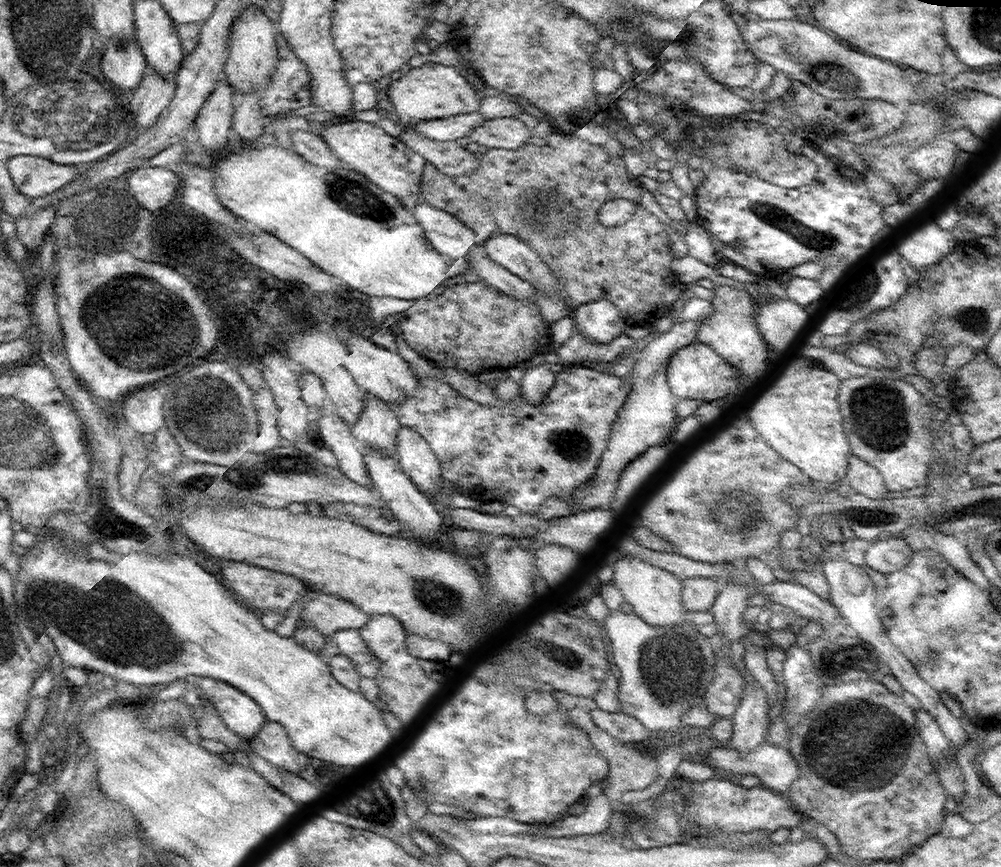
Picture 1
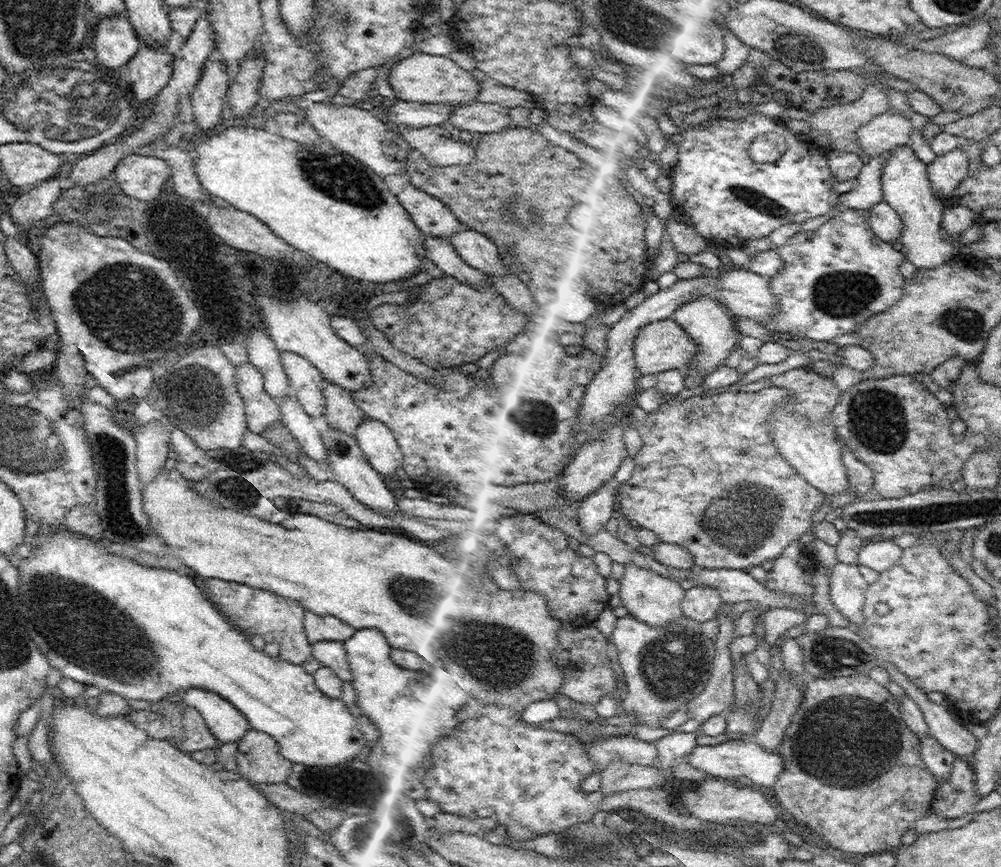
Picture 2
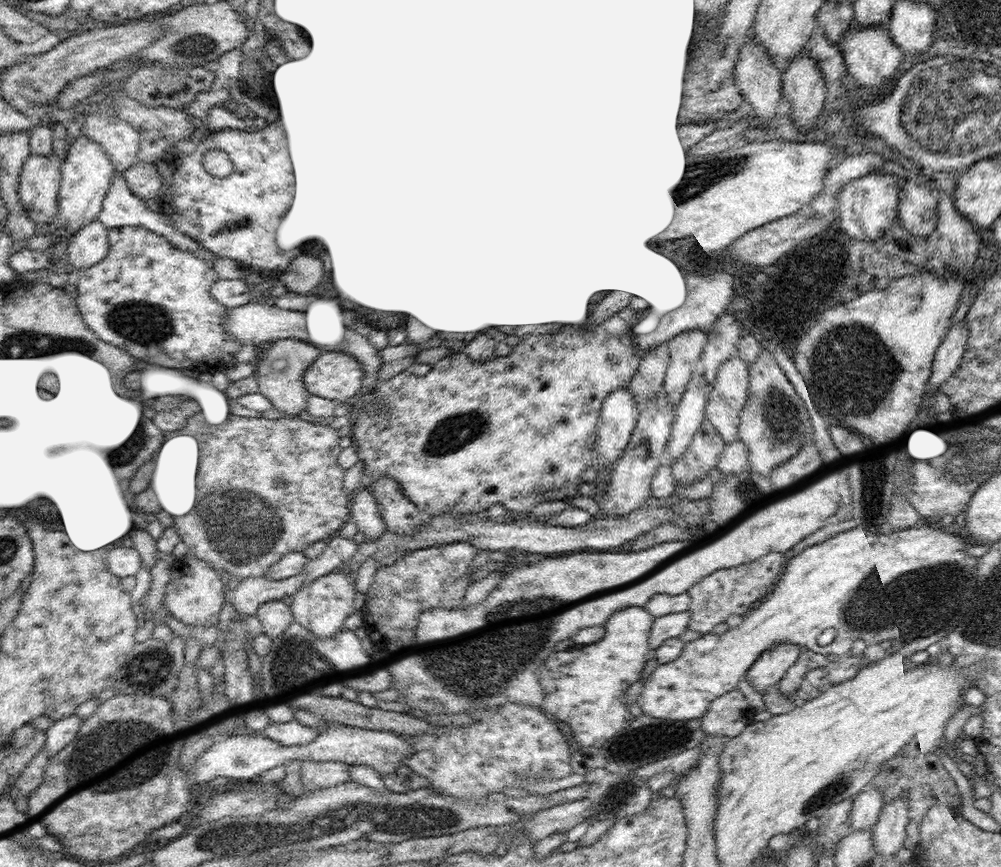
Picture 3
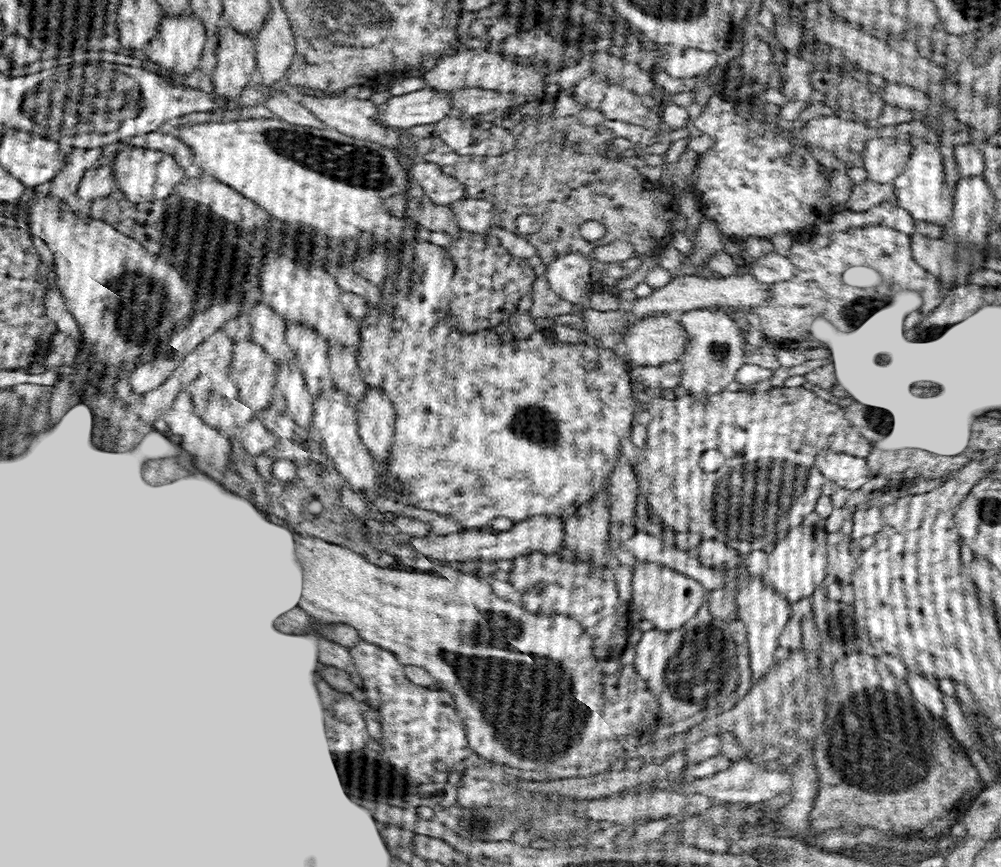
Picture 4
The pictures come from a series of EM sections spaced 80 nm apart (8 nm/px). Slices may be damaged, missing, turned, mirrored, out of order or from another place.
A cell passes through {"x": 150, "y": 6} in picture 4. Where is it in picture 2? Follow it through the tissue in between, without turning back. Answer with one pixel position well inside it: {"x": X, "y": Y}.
{"x": 116, "y": 42}

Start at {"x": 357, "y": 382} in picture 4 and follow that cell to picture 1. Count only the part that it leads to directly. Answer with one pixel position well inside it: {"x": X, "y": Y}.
{"x": 378, "y": 426}

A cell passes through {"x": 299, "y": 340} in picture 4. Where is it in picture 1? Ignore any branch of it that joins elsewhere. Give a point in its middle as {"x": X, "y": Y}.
{"x": 339, "y": 385}

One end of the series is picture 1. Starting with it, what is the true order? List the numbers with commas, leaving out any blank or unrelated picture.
1, 2, 3, 4

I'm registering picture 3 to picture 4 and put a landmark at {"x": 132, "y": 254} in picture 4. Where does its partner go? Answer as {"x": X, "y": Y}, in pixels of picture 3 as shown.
{"x": 862, "y": 312}

